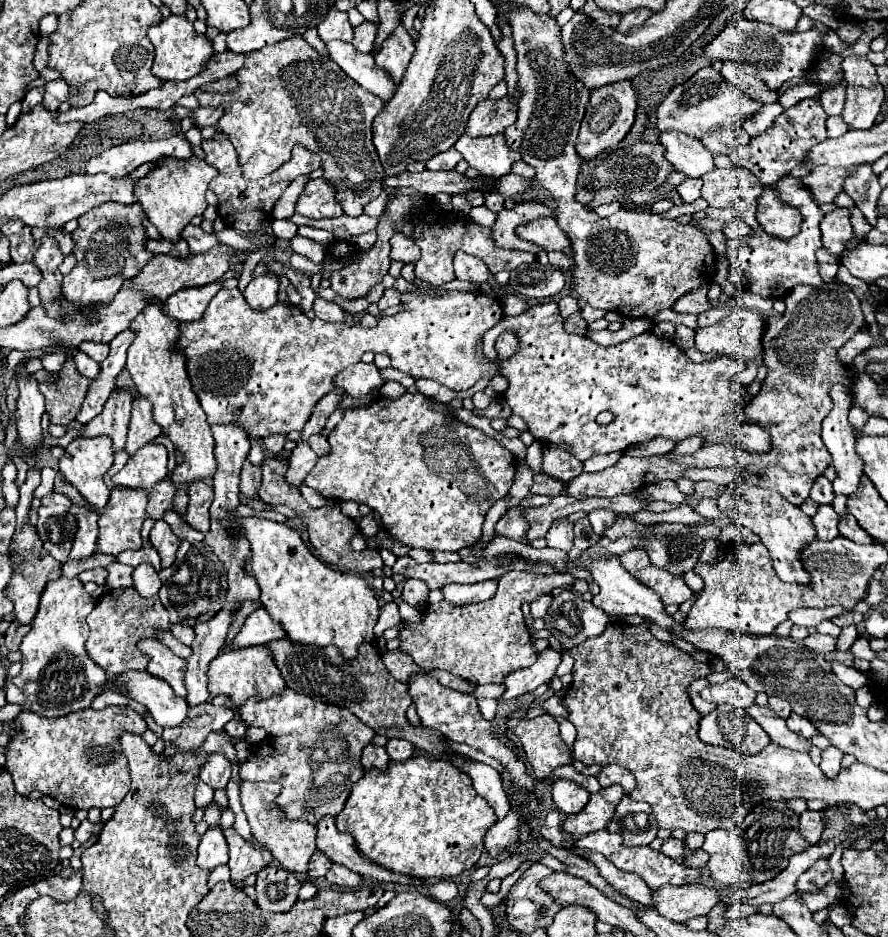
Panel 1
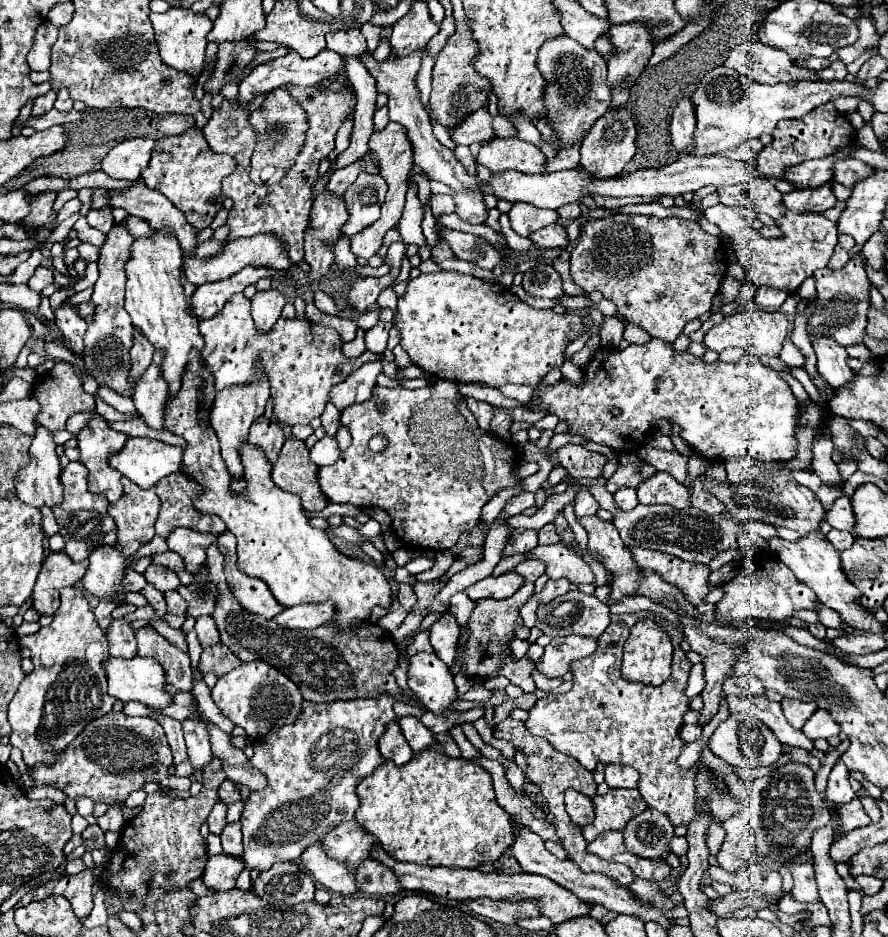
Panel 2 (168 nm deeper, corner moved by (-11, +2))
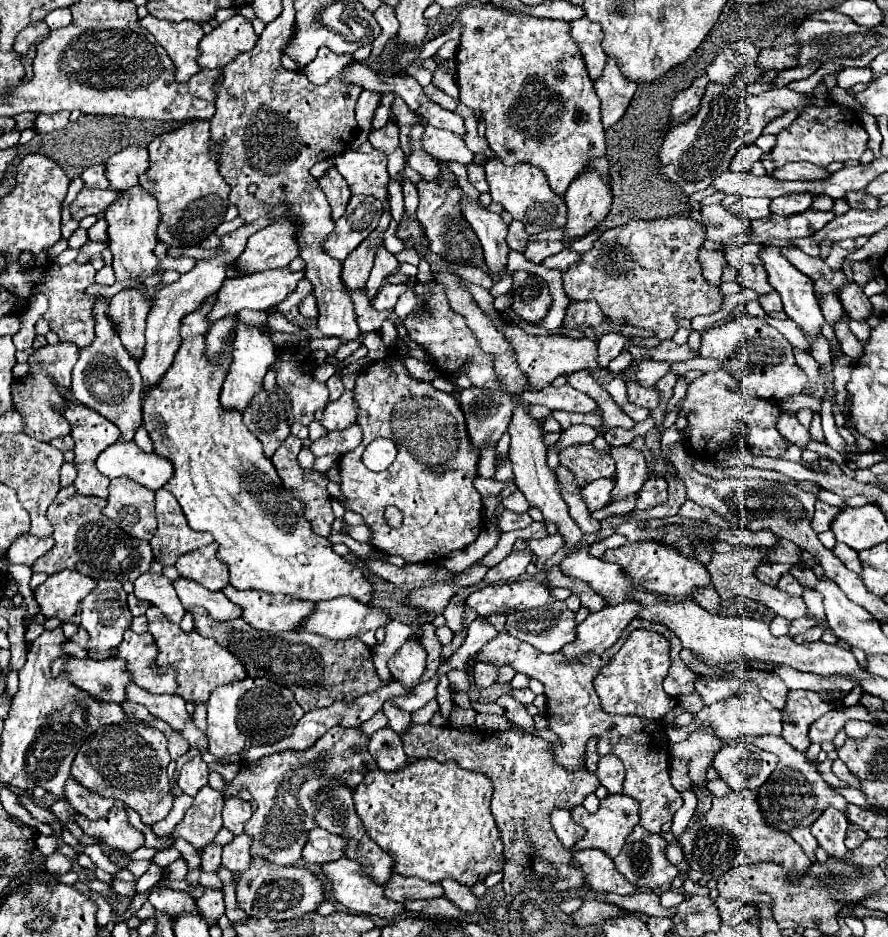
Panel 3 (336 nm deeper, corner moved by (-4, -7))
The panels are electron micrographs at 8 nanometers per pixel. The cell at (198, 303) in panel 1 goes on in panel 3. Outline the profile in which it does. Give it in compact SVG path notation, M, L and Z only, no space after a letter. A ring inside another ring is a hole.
M275 269L275 271L259 271L259 273L251 273L251 275L243 275L243 277L235 277L235 279L225 279L223 287L215 293L215 305L209 311L207 319L209 321L217 321L227 313L239 313L241 309L259 309L259 311L267 311L269 307L279 305L283 299L287 299L287 295L291 295L297 287L297 283L303 279L305 271L297 271L293 273L291 269Z

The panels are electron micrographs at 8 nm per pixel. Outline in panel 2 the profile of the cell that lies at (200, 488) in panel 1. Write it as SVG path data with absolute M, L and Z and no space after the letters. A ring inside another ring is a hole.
M174 472L166 478L162 478L156 484L156 492L162 500L160 516L156 520L156 534L162 538L168 538L168 534L174 528L190 528L196 532L212 532L212 534L222 534L226 530L224 522L216 516L200 514L192 498L200 486L186 478L182 472Z

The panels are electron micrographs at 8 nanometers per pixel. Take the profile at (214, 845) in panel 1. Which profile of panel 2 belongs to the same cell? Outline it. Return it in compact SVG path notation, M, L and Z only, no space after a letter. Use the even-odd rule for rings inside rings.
M226 854L210 856L202 874L202 882L212 892L226 892L236 888L236 878L244 870L242 860Z

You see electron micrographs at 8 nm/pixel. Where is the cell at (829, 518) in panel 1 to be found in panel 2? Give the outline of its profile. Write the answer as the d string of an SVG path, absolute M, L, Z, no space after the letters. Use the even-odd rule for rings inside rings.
M830 530L828 532L828 536L826 536L830 542L832 542L832 546L836 548L836 550L848 550L852 544L854 544L854 536L850 534L850 532L846 532L846 530Z

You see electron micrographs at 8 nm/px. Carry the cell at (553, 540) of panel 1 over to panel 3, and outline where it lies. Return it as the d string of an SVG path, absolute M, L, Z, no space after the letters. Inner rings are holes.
M599 479L595 483L589 483L587 487L581 489L581 495L583 495L583 503L587 505L589 513L605 507L609 503L609 493L611 493L611 487L613 487L615 479Z

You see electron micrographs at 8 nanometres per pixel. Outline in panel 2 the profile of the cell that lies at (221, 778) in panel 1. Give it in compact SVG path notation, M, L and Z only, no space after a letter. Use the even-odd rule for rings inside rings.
M226 780L226 782L220 786L218 794L220 794L222 802L226 802L228 806L230 806L230 804L234 804L234 802L238 802L238 800L242 800L240 790L238 790L238 786L236 786L232 780Z

